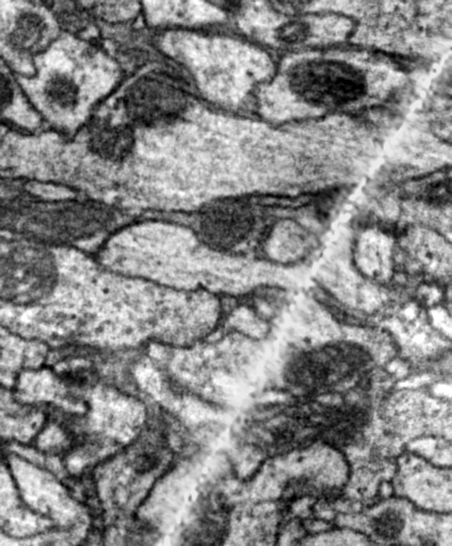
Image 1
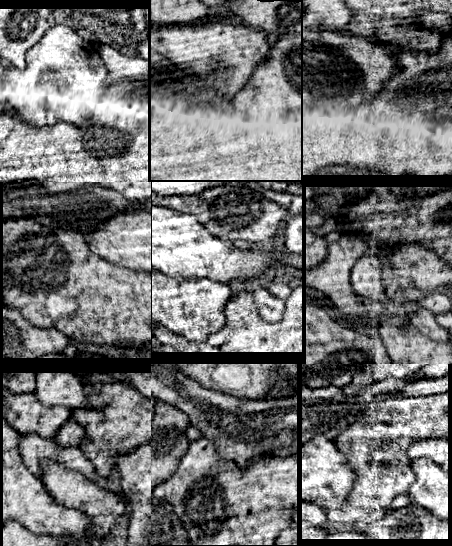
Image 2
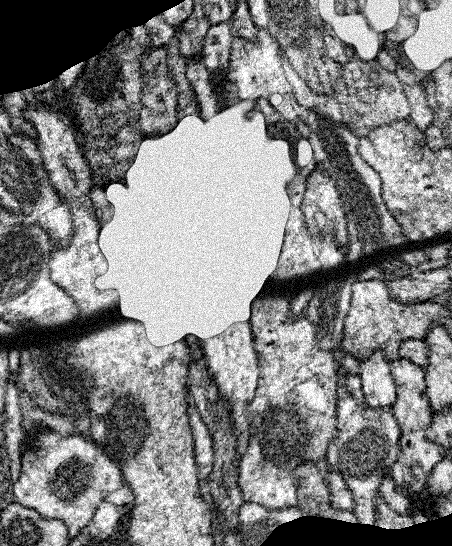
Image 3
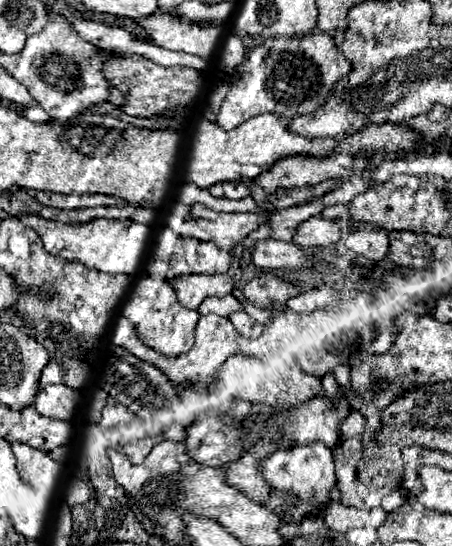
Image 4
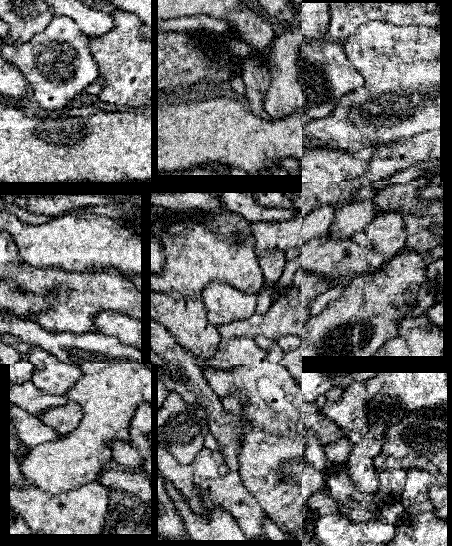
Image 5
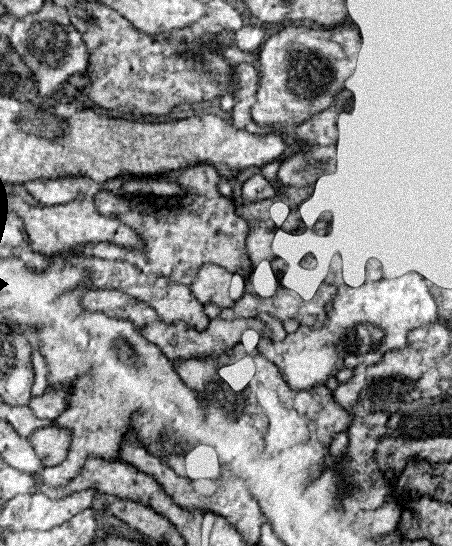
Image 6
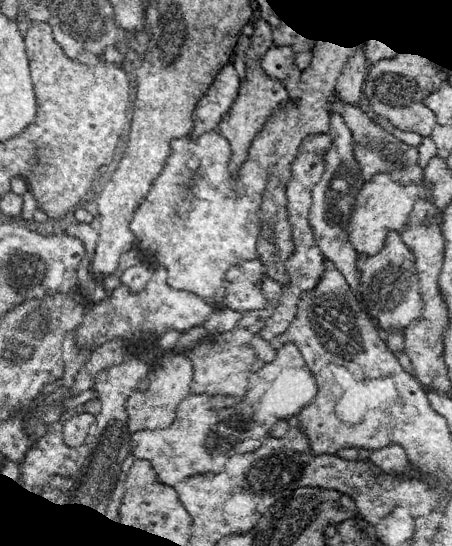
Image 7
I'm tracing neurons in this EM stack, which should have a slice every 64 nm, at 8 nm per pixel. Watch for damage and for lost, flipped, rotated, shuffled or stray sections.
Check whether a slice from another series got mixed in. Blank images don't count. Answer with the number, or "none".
none

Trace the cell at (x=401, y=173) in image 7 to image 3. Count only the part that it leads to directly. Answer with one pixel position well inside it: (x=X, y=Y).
(x=351, y=364)

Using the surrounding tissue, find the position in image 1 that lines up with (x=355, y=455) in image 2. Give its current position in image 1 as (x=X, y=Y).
(x=350, y=453)

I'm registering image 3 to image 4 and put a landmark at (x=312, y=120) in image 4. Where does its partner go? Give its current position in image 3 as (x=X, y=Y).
(x=57, y=236)

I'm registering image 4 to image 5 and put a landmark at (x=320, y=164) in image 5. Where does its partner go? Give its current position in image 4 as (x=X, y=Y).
(x=292, y=162)

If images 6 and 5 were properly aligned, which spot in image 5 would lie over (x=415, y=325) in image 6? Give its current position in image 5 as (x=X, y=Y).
(x=411, y=317)

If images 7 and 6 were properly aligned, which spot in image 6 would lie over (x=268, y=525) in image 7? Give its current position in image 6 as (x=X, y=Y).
(x=438, y=407)

